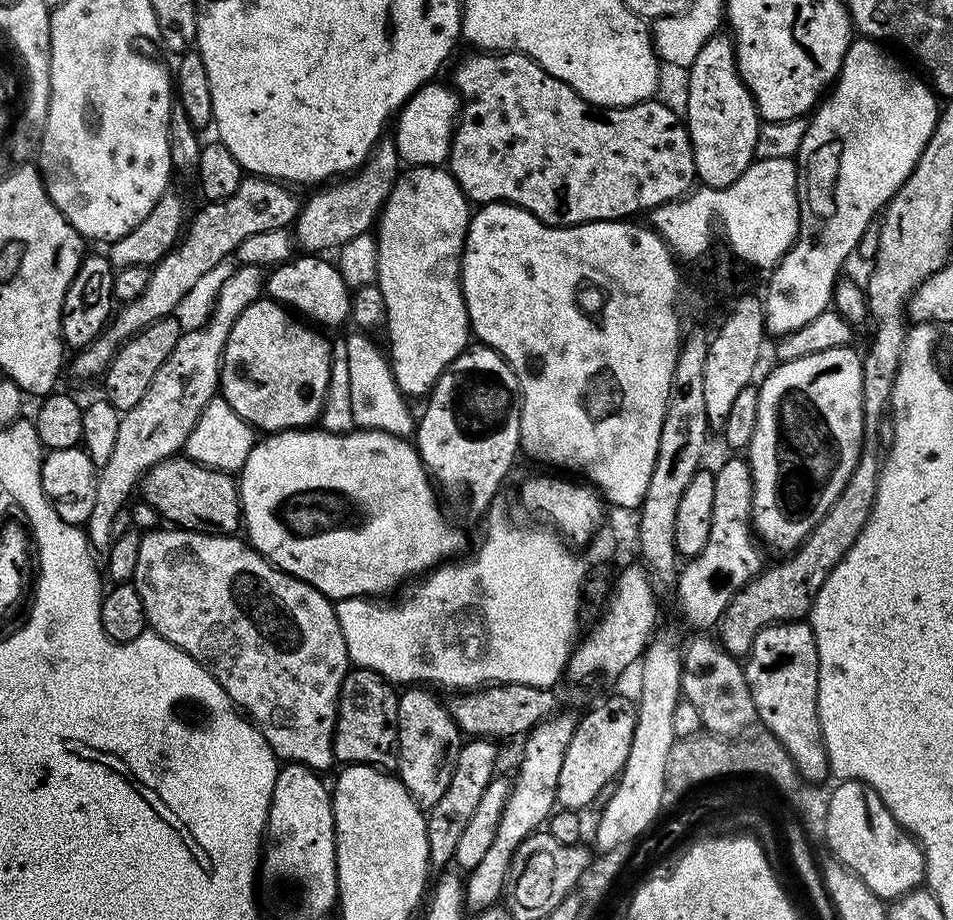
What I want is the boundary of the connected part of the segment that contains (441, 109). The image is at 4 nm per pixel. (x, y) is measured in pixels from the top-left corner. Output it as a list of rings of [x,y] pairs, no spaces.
[[[429,82],[421,86],[404,103],[394,120],[394,139],[401,161],[408,166],[430,164],[440,166],[445,163],[452,149],[452,136],[456,133],[456,122],[460,118],[462,101],[451,87]]]

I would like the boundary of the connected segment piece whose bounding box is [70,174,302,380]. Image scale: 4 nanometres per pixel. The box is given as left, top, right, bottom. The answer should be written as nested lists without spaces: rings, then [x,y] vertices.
[[[248,174],[238,186],[238,190],[230,194],[230,198],[205,203],[203,205],[205,208],[198,209],[193,216],[191,213],[190,221],[179,243],[159,262],[151,265],[152,273],[146,290],[142,290],[142,294],[138,294],[134,302],[123,305],[111,317],[106,331],[94,343],[79,349],[73,355],[76,356],[73,360],[71,357],[70,368],[72,364],[73,374],[88,380],[91,376],[99,377],[107,372],[112,354],[121,342],[134,333],[141,332],[146,326],[158,322],[164,316],[173,315],[177,311],[175,308],[187,298],[188,292],[195,290],[196,283],[207,272],[214,271],[227,256],[231,257],[236,247],[246,242],[246,238],[250,238],[250,234],[288,228],[302,207],[301,197],[296,197],[292,192],[295,191],[281,181]]]

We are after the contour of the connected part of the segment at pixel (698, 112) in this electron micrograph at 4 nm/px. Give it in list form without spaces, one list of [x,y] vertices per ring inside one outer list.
[[[728,34],[712,36],[710,42],[702,46],[698,58],[694,58],[692,67],[687,69],[686,76],[688,76],[686,123],[688,137],[692,143],[697,181],[705,188],[725,188],[738,182],[738,178],[742,178],[742,174],[756,159],[758,130],[762,123],[760,114],[756,110],[756,100],[752,97],[751,90],[744,85],[744,79],[740,77],[740,71],[736,65],[736,45],[733,37]]]

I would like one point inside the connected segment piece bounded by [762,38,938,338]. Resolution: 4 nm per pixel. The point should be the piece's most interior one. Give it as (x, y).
(867, 136)

